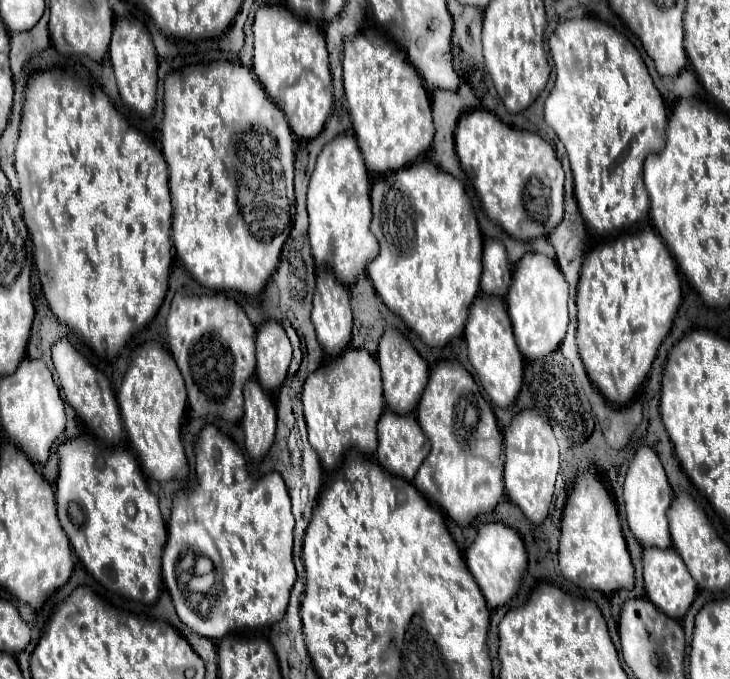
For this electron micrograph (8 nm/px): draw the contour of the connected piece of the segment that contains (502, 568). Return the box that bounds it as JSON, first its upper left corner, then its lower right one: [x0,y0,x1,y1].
[465,523,527,609]

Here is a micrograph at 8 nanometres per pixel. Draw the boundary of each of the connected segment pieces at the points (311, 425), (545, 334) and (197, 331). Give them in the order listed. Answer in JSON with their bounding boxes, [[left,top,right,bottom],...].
[[303,347,383,471],[505,253,569,359],[167,291,255,421]]

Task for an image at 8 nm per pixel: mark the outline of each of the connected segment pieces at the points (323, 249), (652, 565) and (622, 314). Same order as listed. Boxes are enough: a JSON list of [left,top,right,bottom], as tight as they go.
[[307,133,379,285],[643,547,697,619],[577,227,681,405]]

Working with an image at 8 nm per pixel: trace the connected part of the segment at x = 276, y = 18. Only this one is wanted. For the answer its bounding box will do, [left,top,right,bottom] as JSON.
[253,3,333,137]

